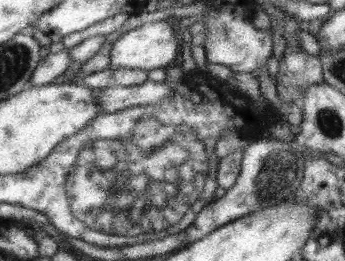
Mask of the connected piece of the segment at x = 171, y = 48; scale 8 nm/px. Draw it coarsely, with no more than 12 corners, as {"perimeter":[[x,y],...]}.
{"perimeter":[[170,18],[124,34],[111,67],[150,71],[180,54]]}

